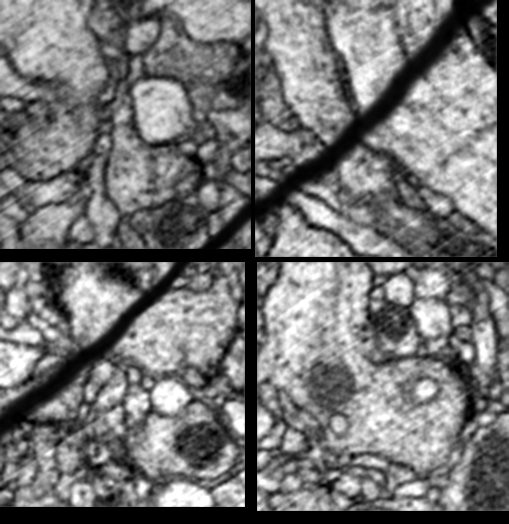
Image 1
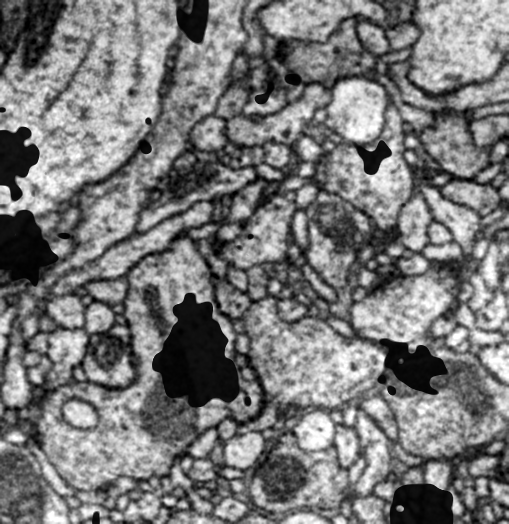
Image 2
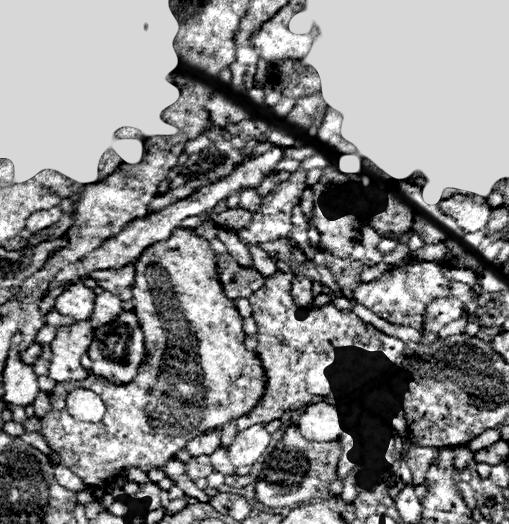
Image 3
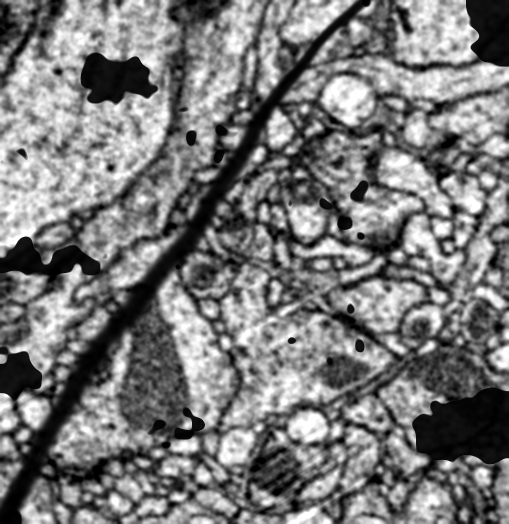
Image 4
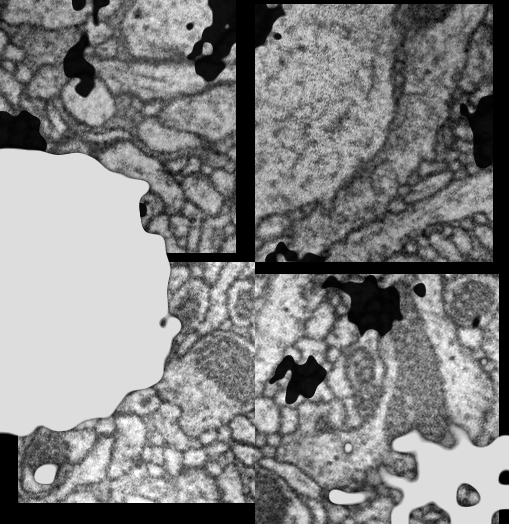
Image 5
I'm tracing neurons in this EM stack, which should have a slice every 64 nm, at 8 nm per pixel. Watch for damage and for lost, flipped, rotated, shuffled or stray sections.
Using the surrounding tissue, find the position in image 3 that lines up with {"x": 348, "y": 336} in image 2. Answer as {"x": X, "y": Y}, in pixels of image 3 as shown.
{"x": 357, "y": 320}

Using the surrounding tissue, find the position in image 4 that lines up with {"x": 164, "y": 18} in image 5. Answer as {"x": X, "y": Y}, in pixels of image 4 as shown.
{"x": 424, "y": 18}

